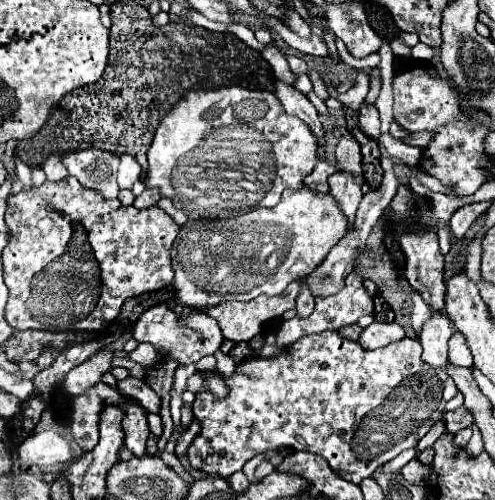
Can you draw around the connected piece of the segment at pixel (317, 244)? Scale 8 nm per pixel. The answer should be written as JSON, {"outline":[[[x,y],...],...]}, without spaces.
{"outline":[[[301,188],[299,192],[285,190],[277,206],[257,208],[237,218],[221,218],[213,222],[191,220],[181,226],[171,248],[171,264],[175,270],[175,296],[181,304],[199,310],[207,310],[211,306],[233,300],[249,302],[259,294],[277,296],[287,288],[289,282],[309,276],[309,272],[313,272],[313,268],[321,264],[329,250],[345,236],[345,228],[347,218],[337,208],[331,194],[317,194],[307,188]]]}

